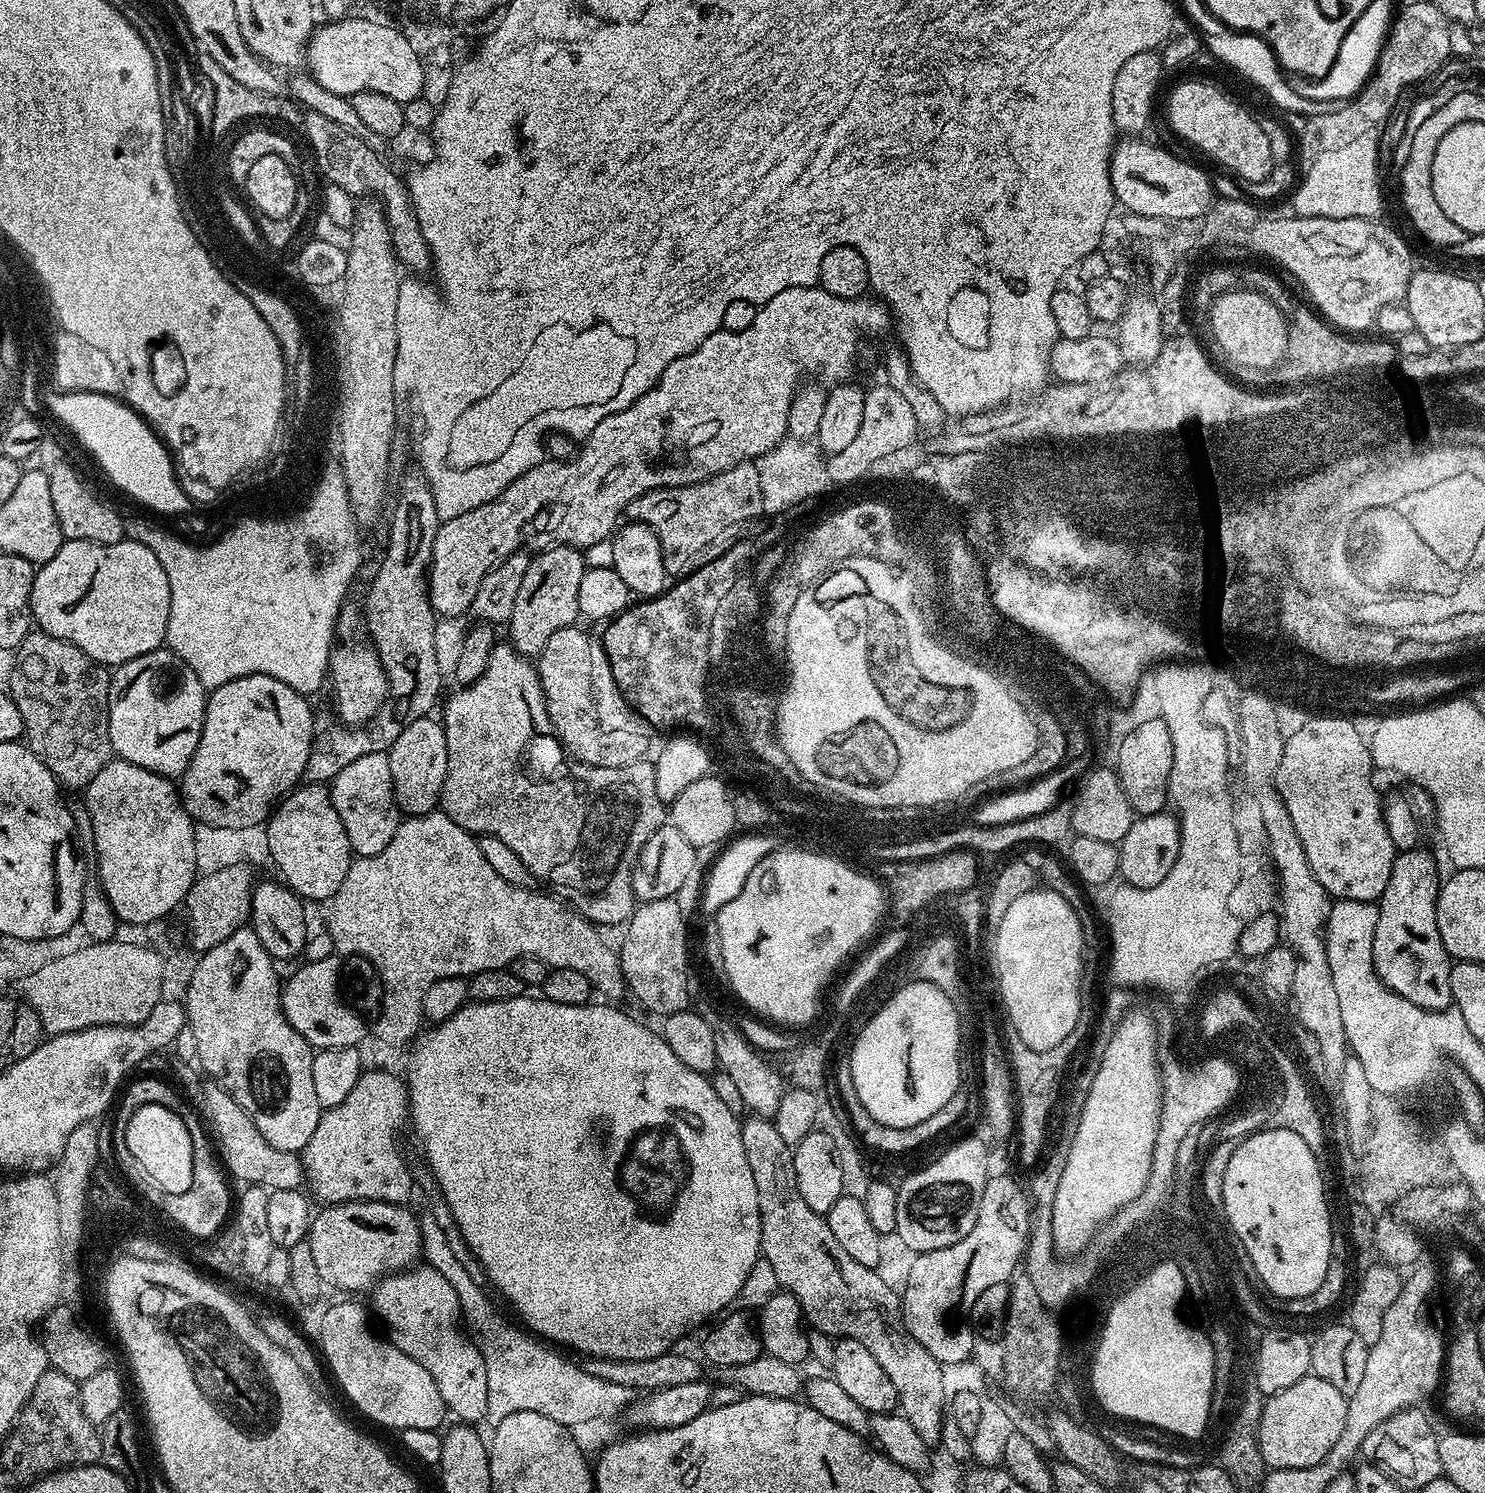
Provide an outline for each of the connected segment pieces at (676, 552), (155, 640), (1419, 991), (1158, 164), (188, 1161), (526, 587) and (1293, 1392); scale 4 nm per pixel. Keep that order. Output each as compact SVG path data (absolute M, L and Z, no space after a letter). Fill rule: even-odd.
M736 464L730 470L720 472L717 476L711 476L709 480L703 480L697 484L687 484L677 488L656 488L652 492L642 494L634 502L630 502L626 513L627 519L637 524L650 526L658 534L660 545L664 551L664 565L669 577L689 576L699 569L696 566L696 500L700 500L700 536L708 536L708 540L704 540L704 544L712 544L712 559L716 559L720 556L716 553L716 548L727 550L724 547L724 532L728 532L728 528L732 528L732 524L739 524L744 528L747 518L760 507L763 499L762 485L761 483L756 484L756 474L757 472L752 472L752 466L742 468ZM664 532L692 532L692 536L664 536Z
M125 538L116 544L65 540L50 562L35 569L30 606L35 627L39 631L78 646L78 650L98 664L119 666L142 654L155 652L165 643L170 618L168 572L162 570L162 562L158 562L154 550L142 546L137 540Z
M1419 846L1400 852L1394 866L1390 870L1390 882L1386 882L1386 890L1380 895L1378 907L1378 926L1374 930L1374 946L1372 947L1372 964L1376 972L1391 992L1398 993L1402 998L1414 1002L1414 1006L1425 1008L1427 1012L1443 1012L1452 1004L1450 990L1450 970L1454 963L1446 946L1442 946L1442 934L1438 934L1438 918L1436 903L1442 883L1440 868L1430 853Z
M1124 138L1113 147L1108 173L1113 197L1121 209L1138 215L1164 220L1199 218L1196 212L1207 217L1214 199L1213 181L1196 164L1151 144L1145 138Z
M142 1105L130 1118L122 1137L138 1166L157 1187L167 1194L184 1194L189 1189L193 1181L194 1146L179 1111L160 1105Z
M558 546L557 548L548 548L545 552L536 552L535 555L529 559L528 569L526 574L522 574L522 586L518 586L518 598L514 601L514 614L512 619L506 625L506 631L509 632L510 643L513 648L522 656L529 658L539 657L540 651L546 646L546 642L550 642L550 638L559 628L571 628L577 623L580 616L580 607L578 606L578 586L582 586L582 574L586 571L586 563L584 564L585 553L579 548L568 548L567 546Z
M1311 1374L1264 1401L1255 1430L1261 1458L1269 1469L1309 1468L1326 1458L1342 1434L1348 1402L1335 1386Z

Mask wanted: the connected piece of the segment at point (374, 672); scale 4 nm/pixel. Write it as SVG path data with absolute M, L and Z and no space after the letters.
M341 611L338 621L338 636L342 641L348 644L337 643L332 649L331 656L328 657L328 676L330 677L330 688L332 684L332 700L336 703L335 715L349 726L359 726L365 724L368 719L374 715L380 708L380 703L388 697L388 676L384 673L384 667L380 661L380 655L377 654L371 643L352 644L359 636L362 636L362 616L359 611L348 612Z

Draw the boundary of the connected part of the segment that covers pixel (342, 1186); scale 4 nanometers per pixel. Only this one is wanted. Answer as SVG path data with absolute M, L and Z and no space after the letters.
M371 1070L361 1072L358 1082L354 1082L354 1090L350 1090L350 1095L347 1096L343 1102L338 1106L326 1108L321 1111L320 1117L318 1118L318 1126L314 1129L314 1134L310 1137L310 1142L306 1142L302 1153L302 1159L304 1161L304 1178L307 1191L311 1193L313 1197L316 1195L317 1198L321 1200L319 1203L324 1206L330 1204L349 1204L355 1200L373 1200L376 1204L407 1205L409 1203L407 1201L408 1195L412 1192L412 1172L408 1169L408 1164L404 1161L403 1154L400 1153L400 1144L396 1139L400 1136L400 1127L406 1124L409 1116L408 1085L401 1077L399 1080L392 1072L371 1072Z

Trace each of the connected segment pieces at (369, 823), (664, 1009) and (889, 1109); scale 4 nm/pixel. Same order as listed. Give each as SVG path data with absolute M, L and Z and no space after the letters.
M388 753L362 754L362 758L350 762L346 770L331 780L330 791L332 805L338 810L338 818L342 818L342 826L346 826L346 838L350 838L353 853L357 857L382 854L390 846L390 838L394 838L394 830L398 830L402 819L392 789Z
M658 898L637 903L632 916L623 929L624 941L618 944L620 968L624 972L624 982L629 993L640 999L644 1008L649 1008L657 1018L663 1018L675 1012L685 1011L688 1004L688 924L684 921L684 912L680 909L679 899Z
M919 985L910 986L905 992L901 992L900 998L897 1000L892 1000L891 1006L884 1008L884 1012L880 1017L877 1017L877 1021L874 1022L873 1025L869 1025L868 1032L863 1032L863 1034L860 1036L860 1044L858 1045L857 1049L854 1050L854 1068L852 1069L852 1077L854 1078L854 1090L858 1090L858 1098L862 1102L862 1106L866 1106L866 1110L870 1110L870 1114L874 1114L874 1118L878 1122L882 1122L891 1128L909 1128L910 1126L918 1126L918 1122L926 1122L926 1118L930 1118L930 1114L938 1114L938 1110L942 1110L942 1106L946 1106L946 1102L950 1102L950 1098L954 1098L954 1094L958 1091L961 1091L962 1058L960 1062L960 1043L962 1043L962 1036L956 1032L956 1016L952 1016L950 1014L948 1000L942 999L939 993L931 988L931 986L926 988Z

